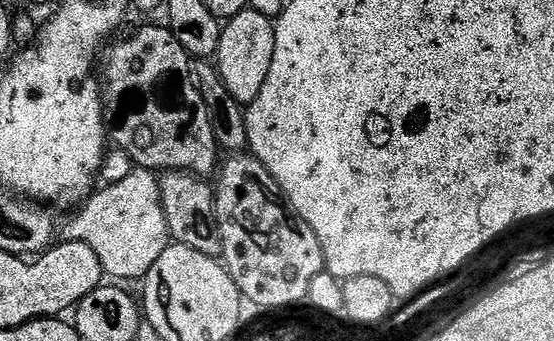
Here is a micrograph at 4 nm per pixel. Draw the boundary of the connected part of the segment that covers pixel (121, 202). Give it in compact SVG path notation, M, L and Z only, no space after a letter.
M133 169L111 187L95 190L90 198L77 208L78 216L70 223L69 233L83 242L100 259L100 265L111 280L145 280L146 274L156 265L160 253L172 240L168 221L160 201L159 176L145 169Z

